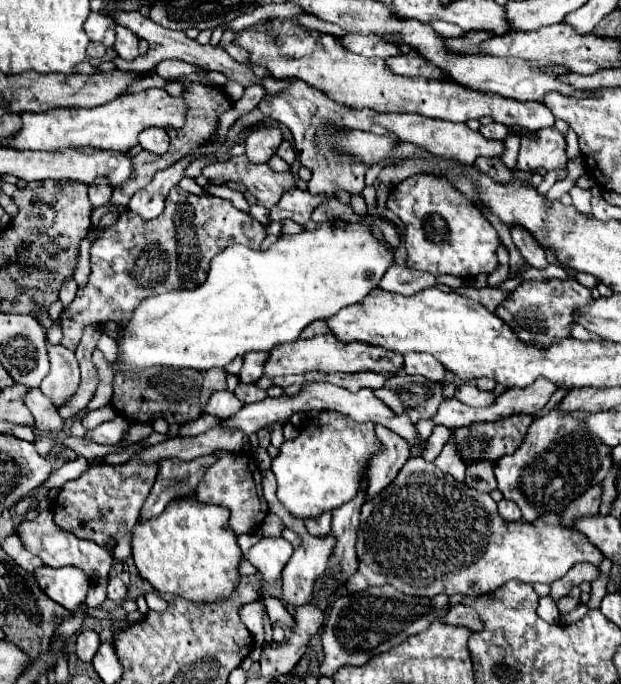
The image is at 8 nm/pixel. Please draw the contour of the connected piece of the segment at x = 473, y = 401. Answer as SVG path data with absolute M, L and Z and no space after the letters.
M464 383L458 387L456 395L454 395L458 401L470 405L470 407L482 407L482 405L492 405L496 401L494 393L486 393L486 391L480 391L476 385L472 383Z

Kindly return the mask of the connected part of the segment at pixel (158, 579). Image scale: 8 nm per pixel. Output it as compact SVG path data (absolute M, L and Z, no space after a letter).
M186 497L172 501L166 511L146 523L138 523L134 527L132 537L132 557L138 567L138 573L160 593L176 595L186 601L216 601L218 597L226 597L234 585L238 585L238 565L242 561L242 551L236 543L234 533L230 533L230 525L226 525L230 511L224 507L214 507L196 501L196 497Z

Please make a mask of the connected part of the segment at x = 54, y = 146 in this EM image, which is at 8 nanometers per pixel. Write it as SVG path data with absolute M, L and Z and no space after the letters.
M146 89L140 93L124 93L114 101L92 107L92 109L52 109L44 113L22 113L22 131L14 137L14 149L42 149L42 151L64 151L64 149L112 149L126 153L138 145L138 133L146 127L182 129L186 121L186 101L172 97L164 89Z

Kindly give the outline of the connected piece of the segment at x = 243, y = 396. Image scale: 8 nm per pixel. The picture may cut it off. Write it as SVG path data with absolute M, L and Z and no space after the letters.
M238 385L236 387L236 397L242 401L242 405L248 405L248 403L256 403L256 401L262 401L266 397L266 391L260 389L258 385Z

